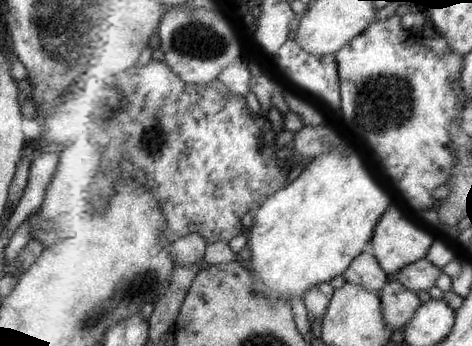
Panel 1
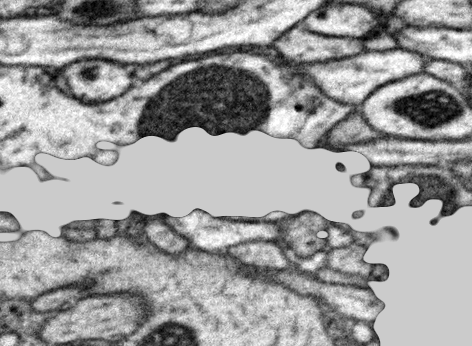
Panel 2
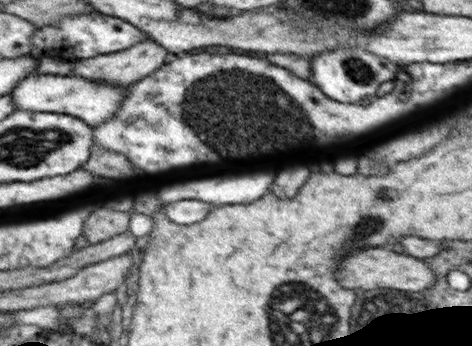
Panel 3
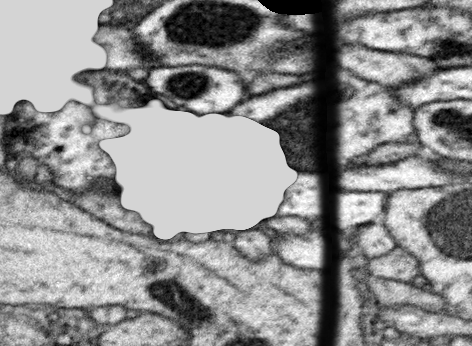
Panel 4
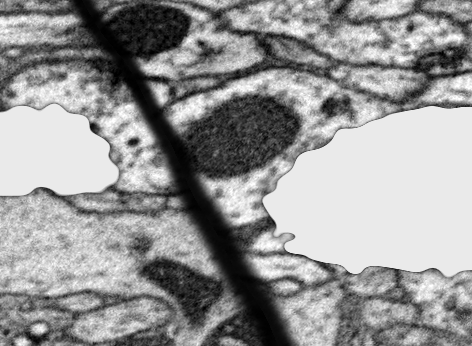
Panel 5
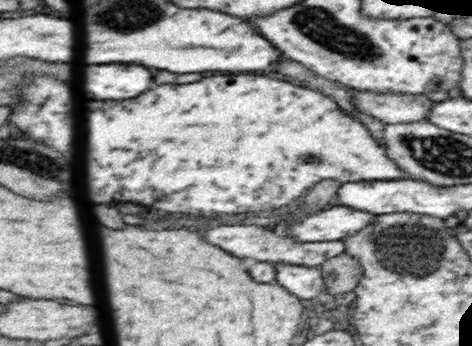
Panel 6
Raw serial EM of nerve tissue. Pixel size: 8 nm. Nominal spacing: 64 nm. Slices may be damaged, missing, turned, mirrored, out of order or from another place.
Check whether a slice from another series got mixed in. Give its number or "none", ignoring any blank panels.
1

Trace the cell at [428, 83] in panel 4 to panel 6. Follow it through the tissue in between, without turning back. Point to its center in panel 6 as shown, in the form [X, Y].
[463, 117]

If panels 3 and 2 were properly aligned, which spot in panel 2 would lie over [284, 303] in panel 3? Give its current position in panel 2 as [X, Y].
[184, 341]

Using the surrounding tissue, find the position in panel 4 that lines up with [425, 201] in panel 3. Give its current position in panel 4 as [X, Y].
[113, 269]

